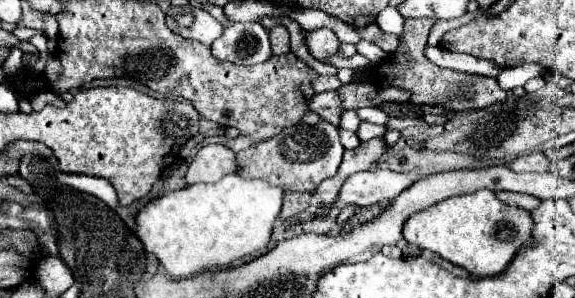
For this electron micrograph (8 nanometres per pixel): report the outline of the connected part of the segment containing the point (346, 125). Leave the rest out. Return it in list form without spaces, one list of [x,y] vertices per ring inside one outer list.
[[[345,111],[343,113],[343,119],[341,119],[341,129],[349,129],[349,131],[355,131],[357,127],[359,127],[359,115],[357,115],[357,111]]]

